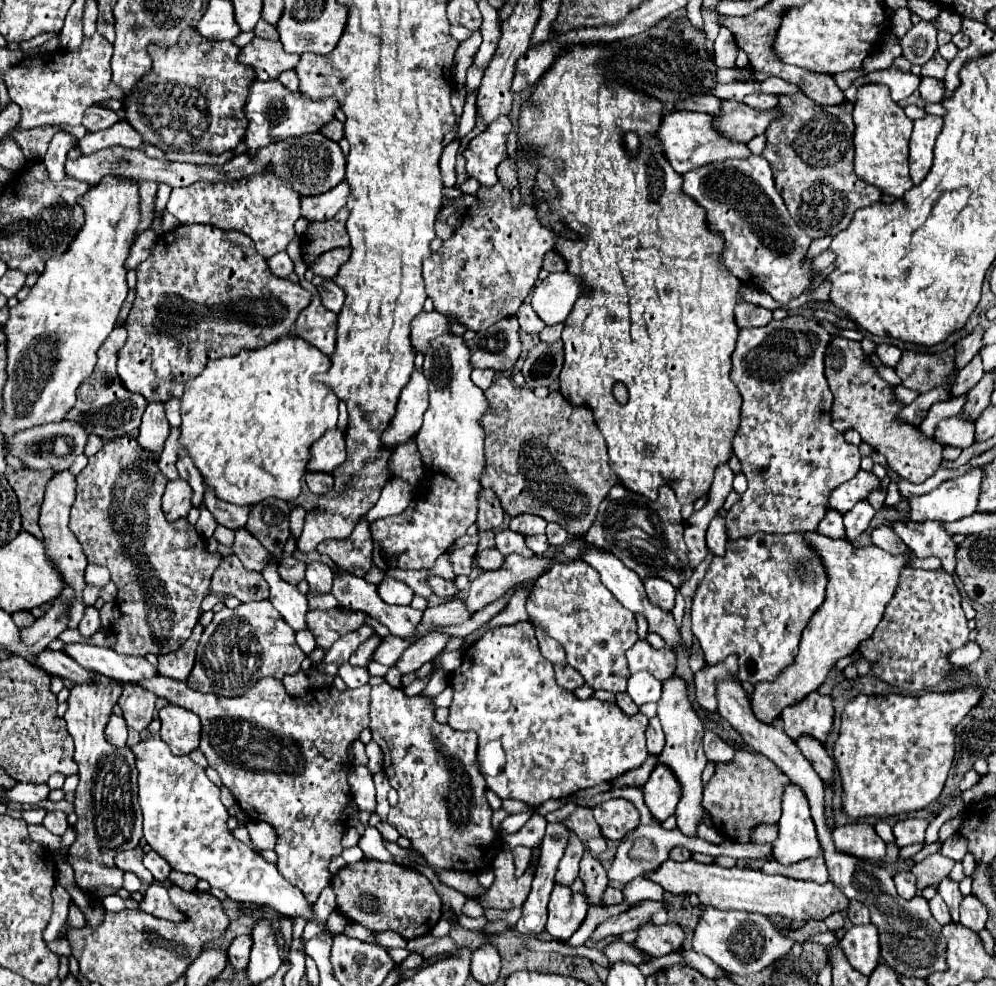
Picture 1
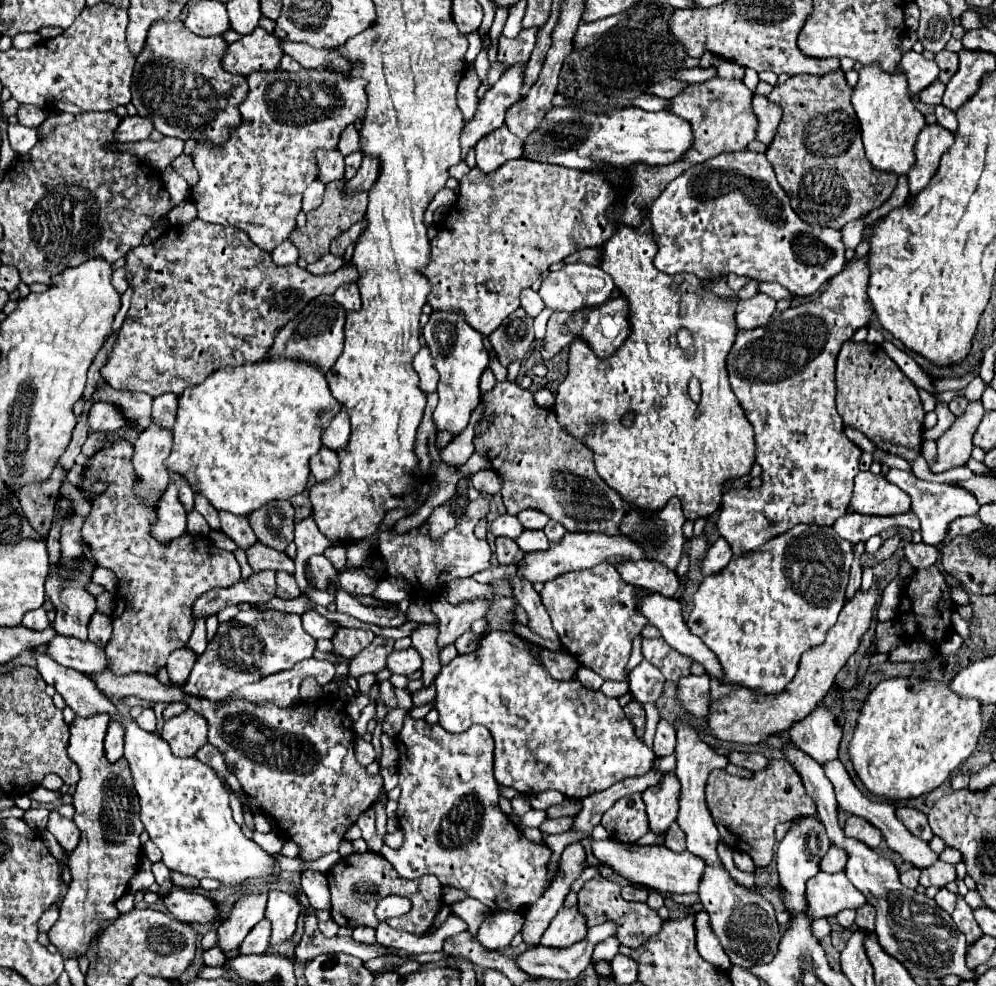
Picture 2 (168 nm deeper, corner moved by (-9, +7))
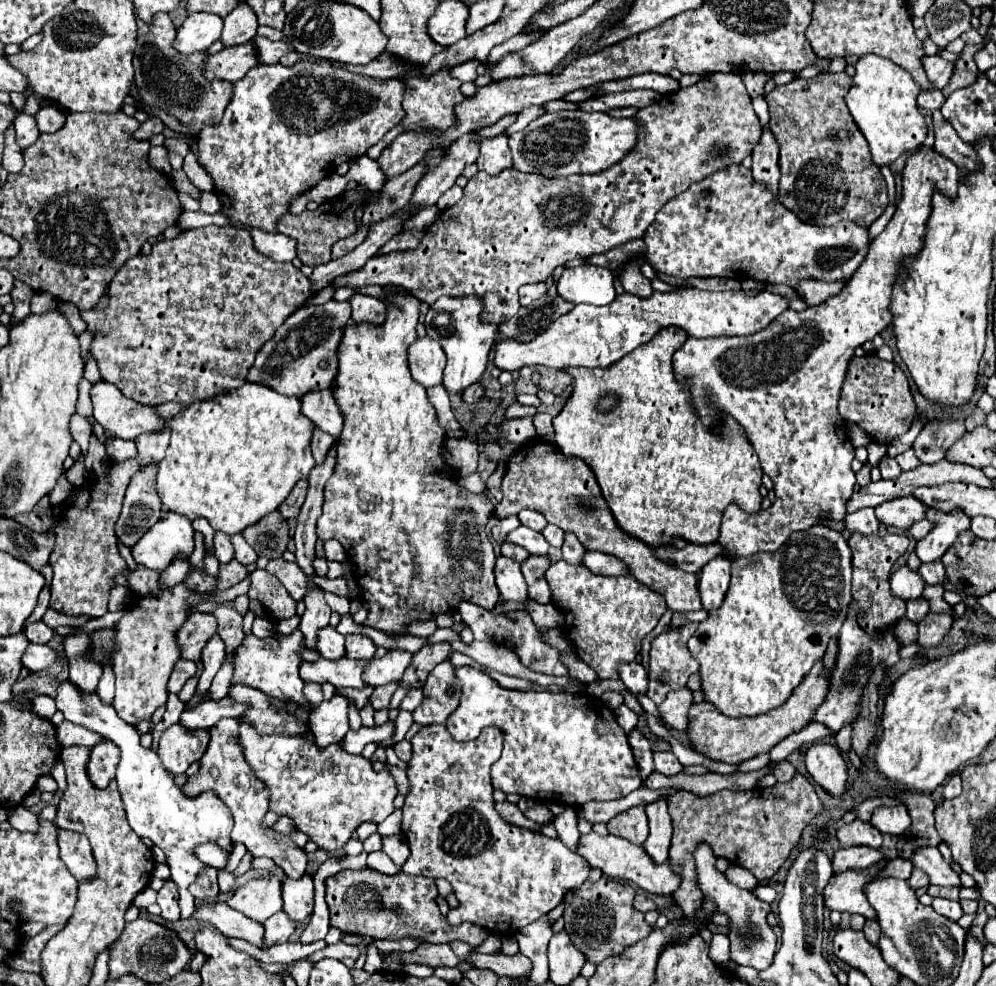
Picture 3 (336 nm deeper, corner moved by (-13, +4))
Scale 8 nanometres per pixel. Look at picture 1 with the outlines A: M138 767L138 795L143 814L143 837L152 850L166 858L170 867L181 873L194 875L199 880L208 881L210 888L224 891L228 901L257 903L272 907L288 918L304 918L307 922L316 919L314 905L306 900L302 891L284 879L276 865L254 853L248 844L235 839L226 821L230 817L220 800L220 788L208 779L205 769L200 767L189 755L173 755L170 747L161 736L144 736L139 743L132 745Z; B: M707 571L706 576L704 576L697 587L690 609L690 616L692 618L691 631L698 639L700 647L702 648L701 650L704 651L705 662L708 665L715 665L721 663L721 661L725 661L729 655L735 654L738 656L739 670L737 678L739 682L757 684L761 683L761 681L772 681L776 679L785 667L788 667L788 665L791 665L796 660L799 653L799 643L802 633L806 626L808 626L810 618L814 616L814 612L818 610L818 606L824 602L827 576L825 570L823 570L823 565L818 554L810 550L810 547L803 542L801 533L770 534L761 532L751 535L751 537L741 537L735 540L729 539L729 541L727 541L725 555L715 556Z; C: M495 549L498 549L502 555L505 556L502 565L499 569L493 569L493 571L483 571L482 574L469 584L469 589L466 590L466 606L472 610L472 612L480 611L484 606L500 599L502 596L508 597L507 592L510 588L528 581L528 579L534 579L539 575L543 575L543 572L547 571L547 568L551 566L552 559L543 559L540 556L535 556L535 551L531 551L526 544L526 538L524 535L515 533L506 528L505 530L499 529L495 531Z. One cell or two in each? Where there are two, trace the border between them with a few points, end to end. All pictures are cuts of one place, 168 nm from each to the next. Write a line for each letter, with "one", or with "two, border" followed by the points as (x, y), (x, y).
A: one
B: one
C: two, border (505, 556), (511, 553), (517, 553), (525, 558), (534, 556)

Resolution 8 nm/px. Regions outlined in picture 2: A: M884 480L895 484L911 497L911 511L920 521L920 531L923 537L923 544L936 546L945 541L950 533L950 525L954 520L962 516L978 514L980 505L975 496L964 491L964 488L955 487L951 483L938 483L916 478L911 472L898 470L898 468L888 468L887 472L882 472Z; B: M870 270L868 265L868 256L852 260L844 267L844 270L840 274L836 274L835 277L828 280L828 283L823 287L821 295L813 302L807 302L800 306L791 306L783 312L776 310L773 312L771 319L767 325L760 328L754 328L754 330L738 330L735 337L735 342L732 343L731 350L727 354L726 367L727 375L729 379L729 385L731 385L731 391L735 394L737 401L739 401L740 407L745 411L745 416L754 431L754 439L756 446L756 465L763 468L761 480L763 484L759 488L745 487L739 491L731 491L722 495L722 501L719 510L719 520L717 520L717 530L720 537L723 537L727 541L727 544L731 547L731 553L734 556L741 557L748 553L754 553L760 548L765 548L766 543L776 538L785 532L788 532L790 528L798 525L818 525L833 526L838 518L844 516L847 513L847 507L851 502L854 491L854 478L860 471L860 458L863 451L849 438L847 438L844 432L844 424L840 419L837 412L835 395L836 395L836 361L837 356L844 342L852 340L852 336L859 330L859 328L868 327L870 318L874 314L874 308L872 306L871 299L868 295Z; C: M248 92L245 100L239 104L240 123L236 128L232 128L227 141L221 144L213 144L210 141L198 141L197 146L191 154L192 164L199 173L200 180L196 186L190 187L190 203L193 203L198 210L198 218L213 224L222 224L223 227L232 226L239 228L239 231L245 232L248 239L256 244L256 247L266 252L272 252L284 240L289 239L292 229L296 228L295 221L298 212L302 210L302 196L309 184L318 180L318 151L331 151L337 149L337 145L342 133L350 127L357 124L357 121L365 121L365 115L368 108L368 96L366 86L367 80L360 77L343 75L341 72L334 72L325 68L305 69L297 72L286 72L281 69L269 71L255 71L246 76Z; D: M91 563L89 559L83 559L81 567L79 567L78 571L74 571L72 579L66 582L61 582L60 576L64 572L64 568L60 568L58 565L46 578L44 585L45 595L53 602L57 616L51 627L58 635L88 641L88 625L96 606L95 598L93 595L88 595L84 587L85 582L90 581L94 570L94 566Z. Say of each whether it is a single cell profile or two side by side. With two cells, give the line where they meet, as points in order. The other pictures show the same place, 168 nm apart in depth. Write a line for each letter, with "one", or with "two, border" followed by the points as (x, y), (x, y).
A: one
B: one
C: one
D: one

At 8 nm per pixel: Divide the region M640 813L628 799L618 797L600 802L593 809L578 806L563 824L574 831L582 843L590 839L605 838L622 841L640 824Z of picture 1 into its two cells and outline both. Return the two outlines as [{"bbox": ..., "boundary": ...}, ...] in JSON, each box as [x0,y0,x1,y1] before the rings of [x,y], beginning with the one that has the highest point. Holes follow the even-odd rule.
[{"bbox":[593,797,640,841],"boundary":[[[618,797],[600,802],[593,809],[593,817],[601,827],[603,838],[622,841],[640,824],[640,813],[628,799]]]},{"bbox":[563,806,603,843],"boundary":[[[584,806],[577,809],[567,819],[563,821],[567,829],[574,831],[582,843],[587,843],[590,839],[603,838],[601,827],[598,826],[593,817],[593,810]]]}]

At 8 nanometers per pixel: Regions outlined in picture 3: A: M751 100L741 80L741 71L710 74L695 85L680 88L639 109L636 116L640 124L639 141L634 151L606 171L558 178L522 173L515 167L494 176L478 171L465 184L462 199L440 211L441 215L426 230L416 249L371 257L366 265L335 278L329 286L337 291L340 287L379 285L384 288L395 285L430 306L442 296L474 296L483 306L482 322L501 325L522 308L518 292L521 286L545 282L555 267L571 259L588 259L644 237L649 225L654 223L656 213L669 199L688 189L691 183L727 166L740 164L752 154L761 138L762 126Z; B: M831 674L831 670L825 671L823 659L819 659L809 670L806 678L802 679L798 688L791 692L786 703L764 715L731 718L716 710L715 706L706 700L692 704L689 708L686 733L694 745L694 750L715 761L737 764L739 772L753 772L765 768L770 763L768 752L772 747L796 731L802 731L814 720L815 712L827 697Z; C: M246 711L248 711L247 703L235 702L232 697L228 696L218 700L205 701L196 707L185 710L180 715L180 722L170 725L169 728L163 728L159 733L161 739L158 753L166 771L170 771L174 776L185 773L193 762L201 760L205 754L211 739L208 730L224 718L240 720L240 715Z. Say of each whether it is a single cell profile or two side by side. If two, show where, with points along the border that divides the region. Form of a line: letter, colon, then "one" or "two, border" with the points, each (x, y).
A: one
B: two, border (767, 753), (757, 754), (737, 764)
C: two, border (179, 722), (189, 729), (207, 730)

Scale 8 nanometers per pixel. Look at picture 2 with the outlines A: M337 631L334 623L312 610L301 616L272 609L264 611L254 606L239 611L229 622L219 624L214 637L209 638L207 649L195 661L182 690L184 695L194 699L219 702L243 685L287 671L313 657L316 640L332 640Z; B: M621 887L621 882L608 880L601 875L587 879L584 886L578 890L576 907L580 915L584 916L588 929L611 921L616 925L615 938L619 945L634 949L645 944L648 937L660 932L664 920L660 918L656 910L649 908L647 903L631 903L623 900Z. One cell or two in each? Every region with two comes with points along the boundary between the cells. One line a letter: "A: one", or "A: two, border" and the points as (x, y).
A: two, border (301, 616), (302, 627), (315, 640)
B: one

